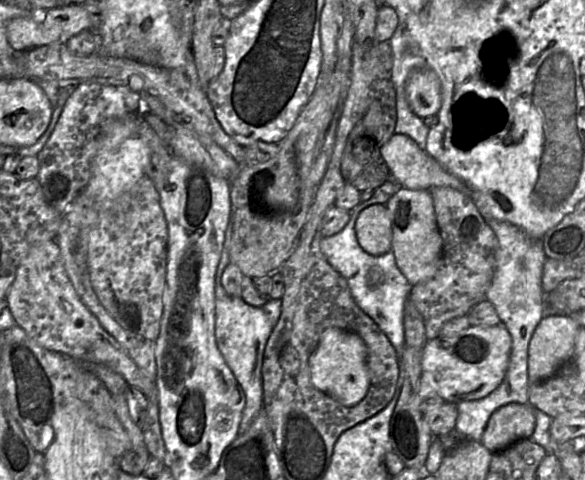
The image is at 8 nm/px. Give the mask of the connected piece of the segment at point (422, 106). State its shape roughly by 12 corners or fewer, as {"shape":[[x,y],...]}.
{"shape":[[415,67],[405,91],[420,118],[436,115],[441,83],[428,67]]}

